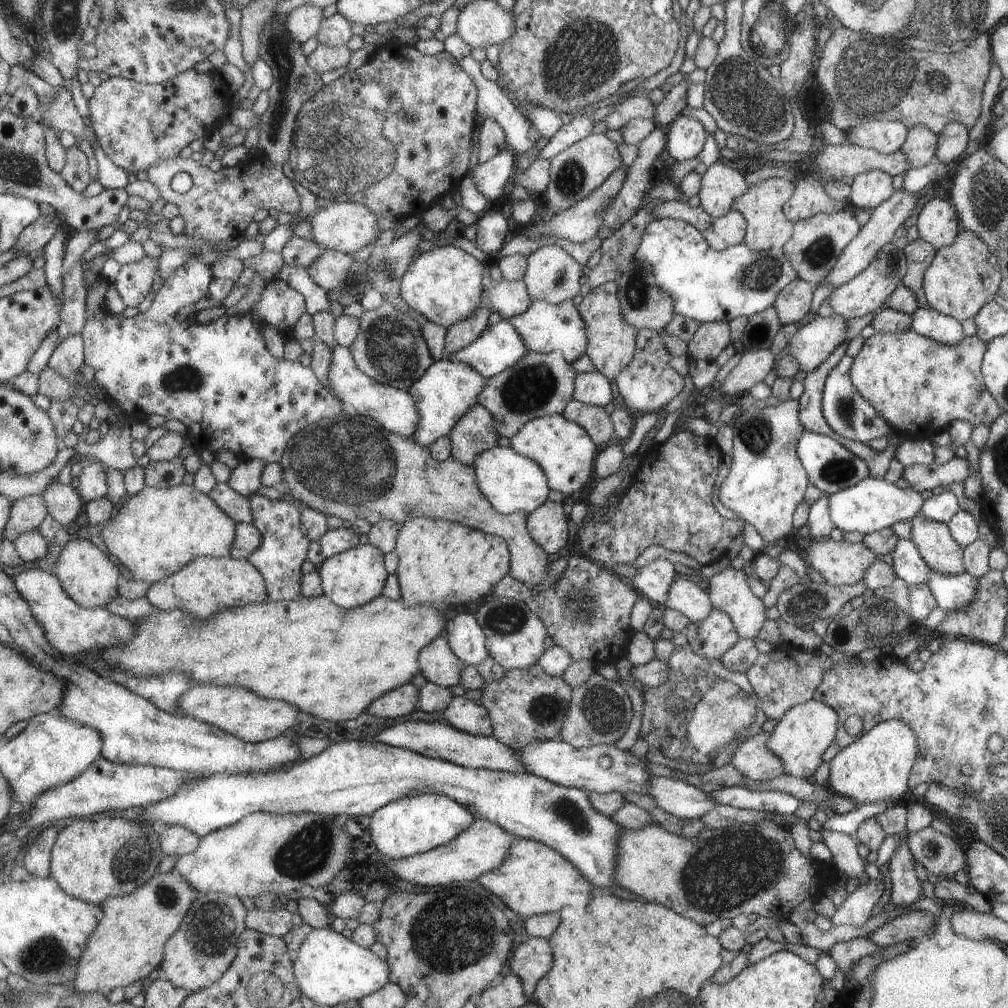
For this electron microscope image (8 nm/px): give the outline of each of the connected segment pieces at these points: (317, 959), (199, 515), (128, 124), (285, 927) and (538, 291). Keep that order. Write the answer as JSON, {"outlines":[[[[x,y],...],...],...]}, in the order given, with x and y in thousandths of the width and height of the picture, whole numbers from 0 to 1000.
{"outlines":[[[[327,920],[311,922],[292,948],[292,963],[299,984],[316,998],[355,993],[376,983],[386,972],[384,954],[377,952],[366,939],[351,936]]],[[[216,477],[207,490],[196,487],[192,481],[182,479],[171,483],[144,483],[144,486],[131,492],[112,515],[105,518],[102,534],[106,547],[127,563],[132,573],[152,579],[176,569],[200,552],[229,553],[235,519],[251,517],[248,494],[237,490],[223,477]]],[[[188,68],[170,79],[155,84],[139,82],[124,76],[108,76],[94,87],[87,101],[91,111],[93,131],[104,151],[116,165],[123,167],[126,171],[135,172],[138,169],[146,169],[159,159],[178,155],[180,149],[195,137],[207,136],[217,127],[219,121],[226,119],[231,109],[229,105],[231,93],[232,91],[216,69],[211,68],[205,73],[197,73],[195,69]]],[[[254,900],[247,904],[245,911],[247,922],[274,930],[283,929],[285,925],[297,921],[301,916],[302,911],[298,905],[287,905],[283,901],[264,904]]],[[[553,243],[538,244],[522,254],[523,264],[517,278],[522,284],[528,299],[541,299],[545,302],[555,302],[564,295],[570,294],[578,279],[575,264],[563,249]]]]}

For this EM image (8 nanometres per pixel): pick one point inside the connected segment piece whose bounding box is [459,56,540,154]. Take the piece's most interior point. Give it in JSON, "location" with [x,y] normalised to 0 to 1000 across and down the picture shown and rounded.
{"location":[516,134]}

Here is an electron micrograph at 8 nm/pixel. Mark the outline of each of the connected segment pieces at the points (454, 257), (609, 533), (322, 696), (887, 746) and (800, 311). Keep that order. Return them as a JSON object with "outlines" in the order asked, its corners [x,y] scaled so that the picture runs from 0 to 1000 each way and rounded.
{"outlines":[[[[436,244],[412,255],[397,278],[396,293],[411,312],[420,312],[424,318],[441,325],[464,316],[475,304],[479,264],[450,244]]],[[[682,428],[668,429],[657,439],[643,444],[635,453],[623,483],[614,493],[613,500],[606,504],[605,513],[595,518],[586,516],[579,522],[576,518],[572,522],[571,530],[577,548],[605,564],[614,559],[620,562],[632,560],[632,556],[636,556],[636,548],[640,548],[640,544],[648,544],[648,540],[668,548],[678,548],[695,562],[711,558],[713,552],[717,554],[725,536],[735,530],[738,518],[713,512],[705,500],[707,478],[711,462],[715,460],[715,446],[711,444],[709,436],[689,433]]],[[[320,588],[315,592],[304,592],[300,590],[292,596],[263,596],[262,598],[251,598],[242,602],[233,602],[222,604],[210,614],[200,616],[194,614],[184,606],[175,604],[174,606],[158,606],[156,609],[148,610],[142,616],[135,619],[135,630],[127,640],[123,642],[112,642],[97,648],[97,652],[102,652],[111,662],[126,664],[128,667],[134,668],[138,673],[153,672],[163,667],[178,666],[189,670],[195,679],[199,680],[219,680],[222,681],[241,681],[248,686],[254,687],[256,689],[266,693],[279,692],[279,694],[287,694],[289,698],[295,698],[295,702],[299,702],[301,706],[307,706],[311,710],[322,714],[346,714],[346,712],[354,712],[358,706],[364,702],[378,689],[397,682],[400,678],[406,677],[407,673],[417,667],[416,647],[422,641],[429,637],[434,631],[438,631],[441,617],[439,617],[439,609],[424,603],[420,599],[411,599],[408,601],[400,599],[398,595],[388,595],[386,592],[376,590],[365,598],[359,599],[357,602],[349,604],[341,604],[330,599],[329,595]]],[[[880,713],[850,731],[824,753],[820,782],[825,788],[840,790],[851,800],[868,794],[892,795],[900,784],[900,768],[909,752],[909,729],[897,716]]],[[[789,276],[770,294],[769,305],[775,323],[791,320],[802,311],[808,285],[802,280]]]]}

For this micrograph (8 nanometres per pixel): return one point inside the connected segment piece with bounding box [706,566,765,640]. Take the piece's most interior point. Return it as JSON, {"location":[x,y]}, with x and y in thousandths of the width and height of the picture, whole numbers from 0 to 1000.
{"location":[721,585]}

